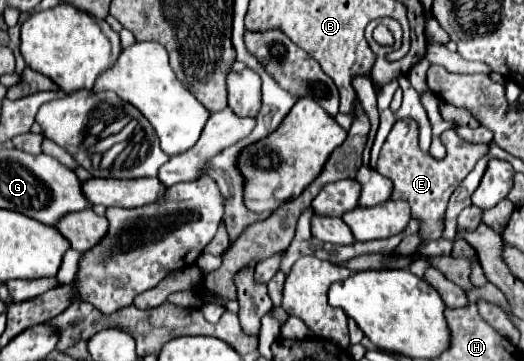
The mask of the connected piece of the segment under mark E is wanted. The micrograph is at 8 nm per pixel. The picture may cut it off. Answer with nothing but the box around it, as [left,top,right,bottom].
[376,119,486,245]

